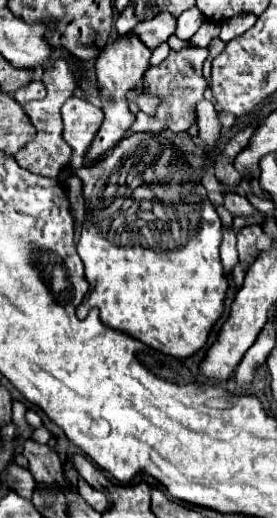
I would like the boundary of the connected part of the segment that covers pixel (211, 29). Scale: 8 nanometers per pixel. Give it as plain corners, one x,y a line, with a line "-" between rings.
205,21
201,27
199,27
199,31
191,37
191,45
193,47
207,47
215,37
219,37
219,25
215,25
215,23
211,23
211,21

